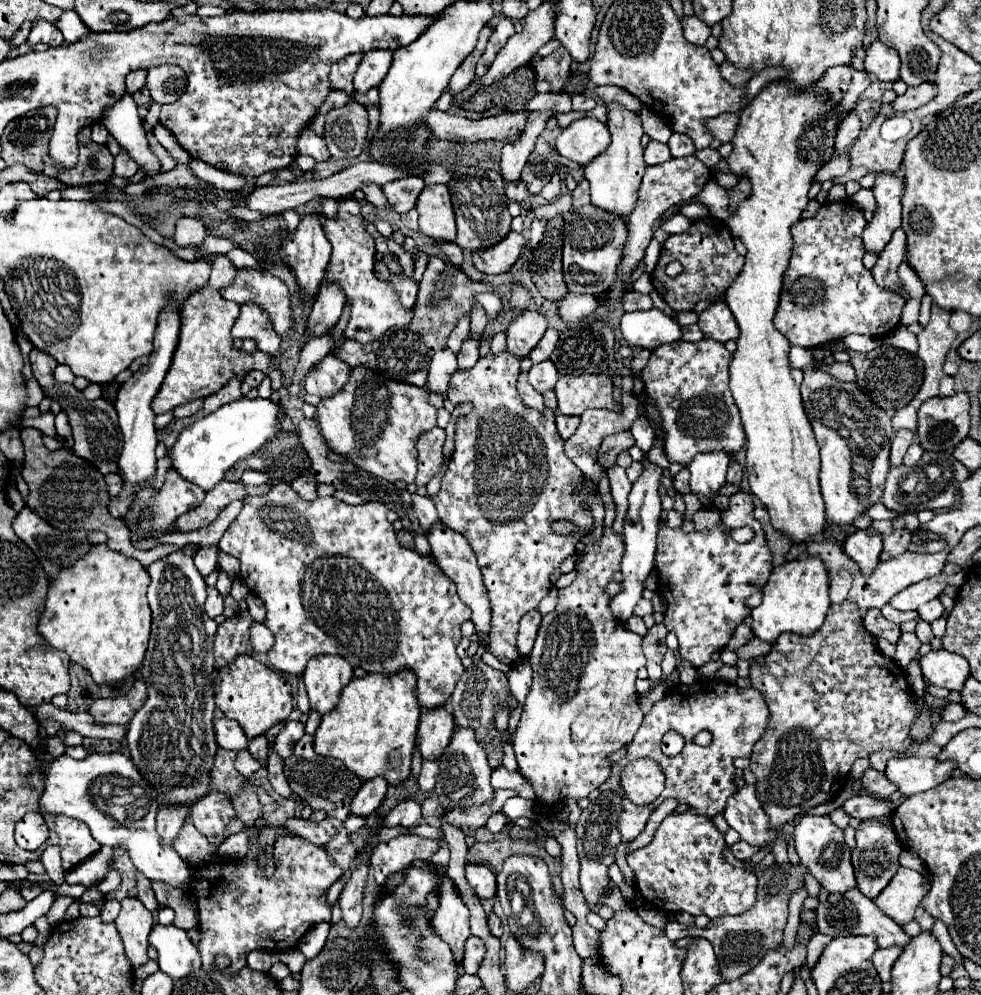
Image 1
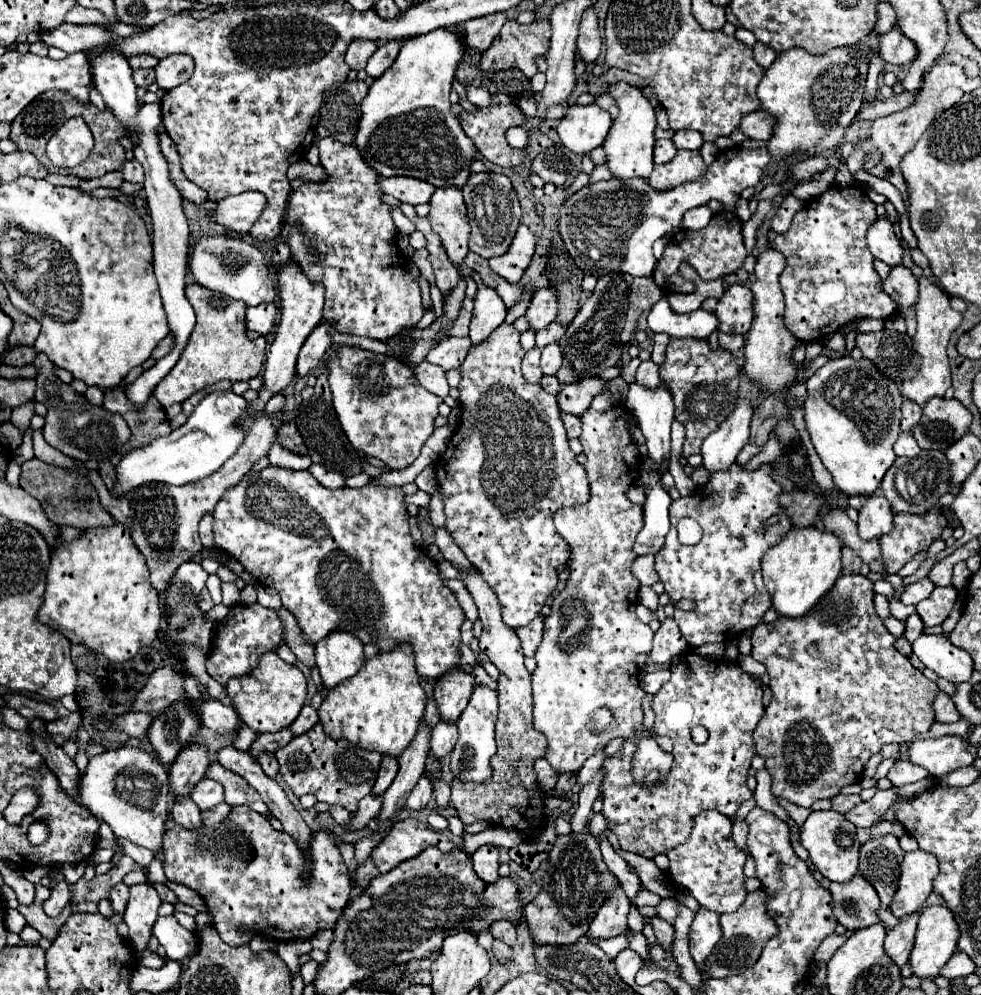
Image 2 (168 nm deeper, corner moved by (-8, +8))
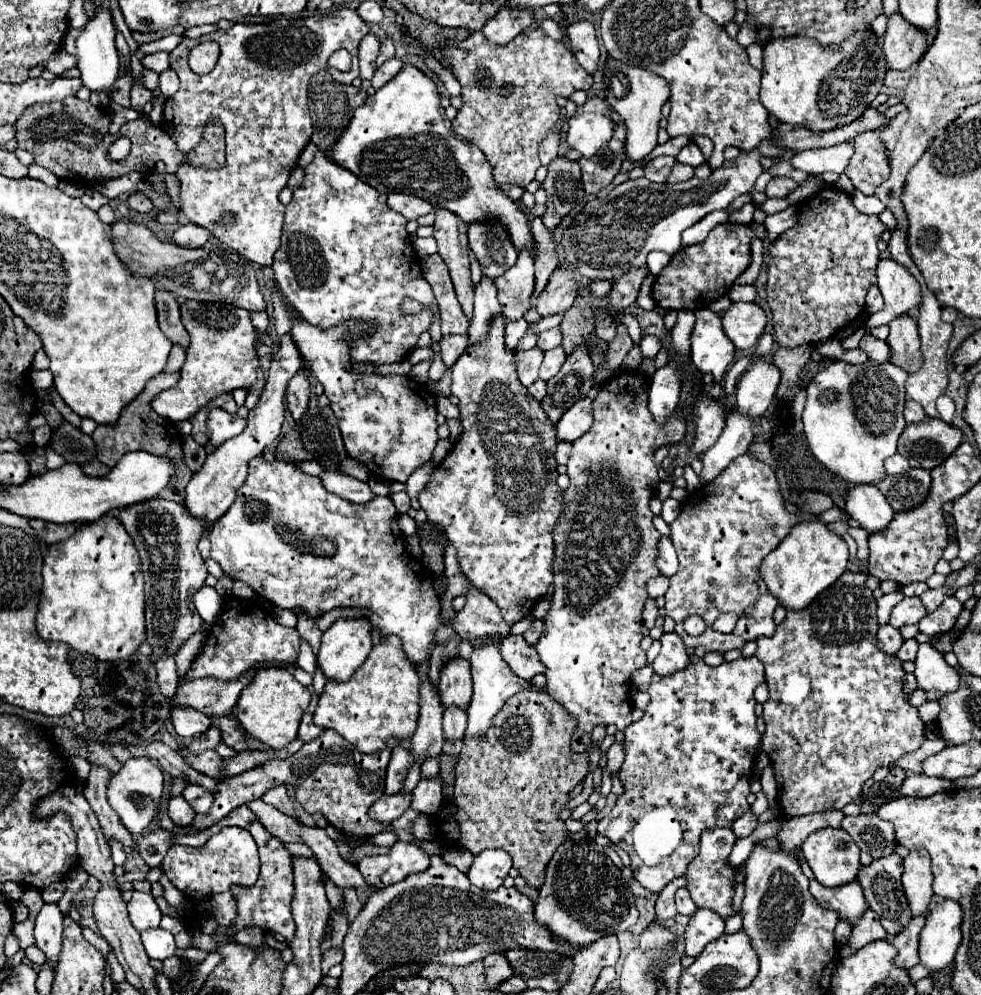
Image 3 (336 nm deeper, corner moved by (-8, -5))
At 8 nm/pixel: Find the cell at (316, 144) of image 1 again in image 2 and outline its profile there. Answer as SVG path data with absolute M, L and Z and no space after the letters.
M316 138L320 148L320 162L330 176L326 184L310 182L294 190L288 206L288 216L282 226L282 240L290 244L292 256L300 260L300 266L312 280L320 280L326 286L324 318L336 322L336 330L352 336L368 336L374 340L388 340L402 328L414 326L424 314L422 294L418 280L406 276L408 260L396 246L396 226L390 216L390 206L380 200L378 174L362 160L354 146L340 144L332 138Z

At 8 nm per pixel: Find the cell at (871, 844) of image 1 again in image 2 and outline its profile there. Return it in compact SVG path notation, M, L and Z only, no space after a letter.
M892 834L876 836L860 848L858 872L876 888L884 908L890 906L892 896L898 888L902 858L904 850L900 848L898 838Z

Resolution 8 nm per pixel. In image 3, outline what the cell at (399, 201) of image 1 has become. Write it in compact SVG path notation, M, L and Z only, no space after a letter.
M388 193L388 207L406 219L418 219L432 211L432 205L428 201L406 193Z

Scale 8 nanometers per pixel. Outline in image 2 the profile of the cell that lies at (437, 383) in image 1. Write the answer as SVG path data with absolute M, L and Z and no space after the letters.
M450 336L450 338L442 340L432 352L428 352L426 360L432 362L432 364L442 366L446 372L448 372L448 370L456 370L456 368L460 368L460 364L464 362L470 346L472 346L472 342L470 342L468 338Z

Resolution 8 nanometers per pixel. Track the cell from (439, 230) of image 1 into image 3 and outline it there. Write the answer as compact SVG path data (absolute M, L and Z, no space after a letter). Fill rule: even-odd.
M446 209L436 211L434 223L434 239L438 243L438 255L450 269L450 277L454 283L456 297L464 309L464 315L472 319L472 297L474 287L470 279L470 265L468 265L468 237L466 237L466 223L460 221L454 213ZM464 237L464 253L460 239Z

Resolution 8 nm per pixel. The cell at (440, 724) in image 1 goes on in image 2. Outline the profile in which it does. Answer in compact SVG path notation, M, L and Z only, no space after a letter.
M462 668L446 672L446 676L442 676L436 682L434 700L444 722L452 724L460 718L460 714L468 706L472 690L474 690L474 676L464 672Z

